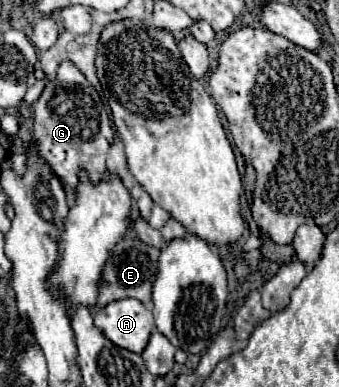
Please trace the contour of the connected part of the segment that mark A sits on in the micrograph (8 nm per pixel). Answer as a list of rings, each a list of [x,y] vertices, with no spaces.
[[[120,299],[92,311],[94,325],[118,347],[142,353],[154,331],[152,311],[138,299]]]

